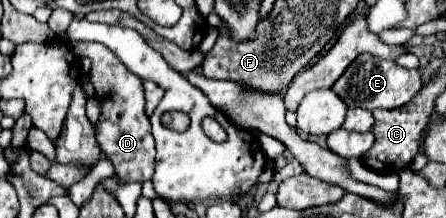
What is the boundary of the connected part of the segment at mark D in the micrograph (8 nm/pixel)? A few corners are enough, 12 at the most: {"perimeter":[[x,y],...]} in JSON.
{"perimeter":[[101,43],[91,59],[95,139],[123,183],[153,177],[141,79]]}

